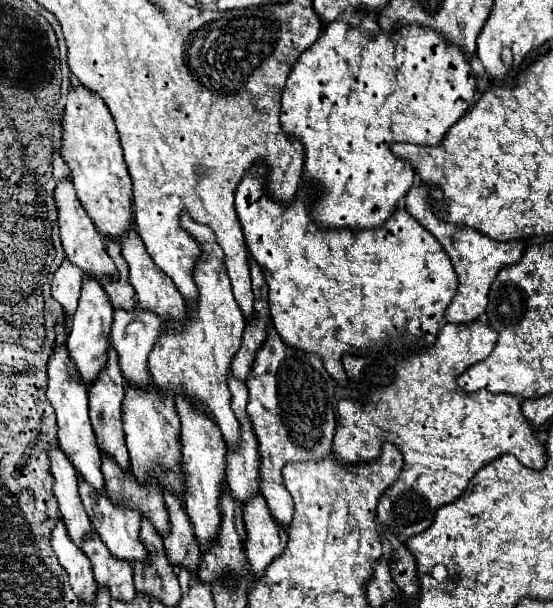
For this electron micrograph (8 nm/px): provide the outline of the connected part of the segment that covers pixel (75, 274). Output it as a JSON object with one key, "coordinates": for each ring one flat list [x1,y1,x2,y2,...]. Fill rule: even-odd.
{"coordinates":[[65,259,53,275,53,281,51,281,53,299,63,305,63,309,69,317,77,309,81,283,83,283,83,271,79,267,75,267,73,263,69,263,69,259]]}

